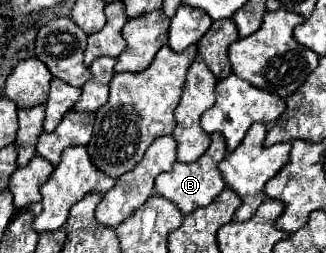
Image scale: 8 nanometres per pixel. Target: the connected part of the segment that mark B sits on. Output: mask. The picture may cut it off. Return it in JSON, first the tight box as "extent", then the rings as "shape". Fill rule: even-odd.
{"extent":[156,133,226,215],"shape":[[[214,133],[212,135],[212,145],[208,147],[208,151],[194,163],[174,163],[172,171],[168,173],[162,173],[156,177],[156,193],[170,199],[184,215],[192,213],[194,209],[198,207],[206,207],[208,203],[214,201],[214,197],[226,187],[220,171],[218,171],[218,163],[226,157],[226,143],[224,143],[224,137],[220,133]]]}

